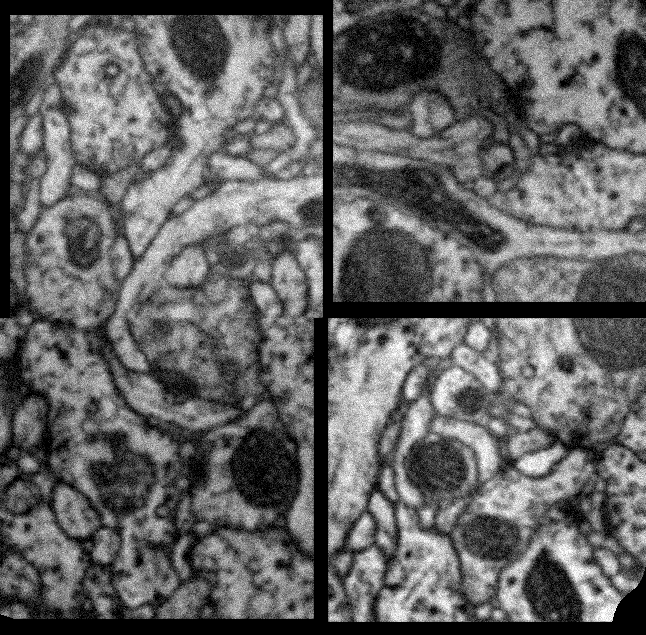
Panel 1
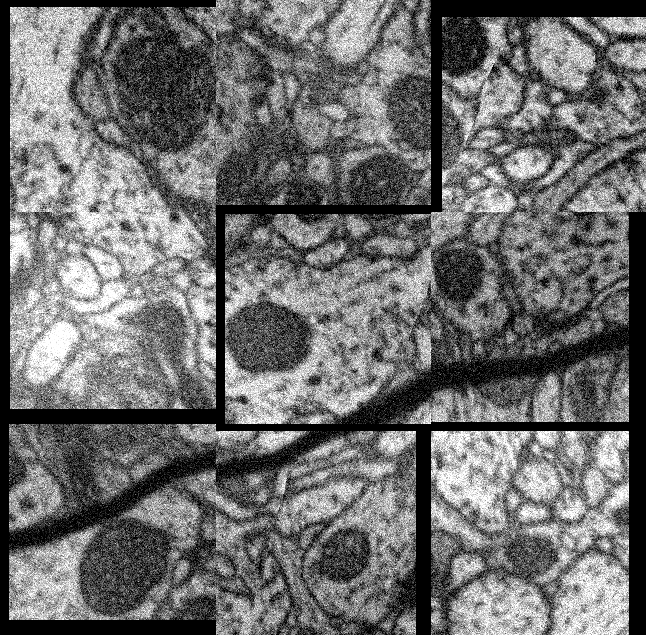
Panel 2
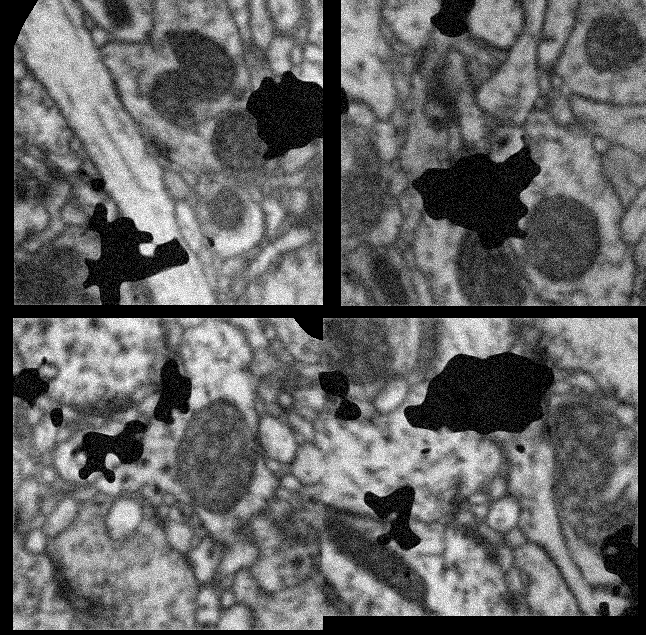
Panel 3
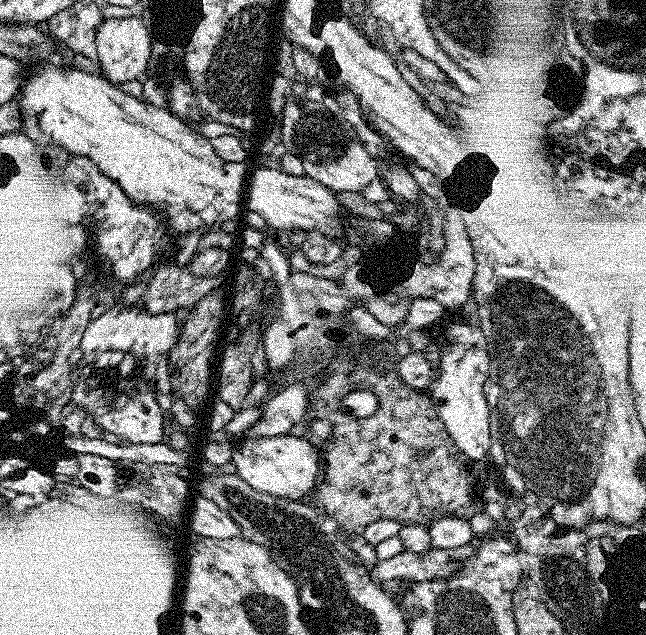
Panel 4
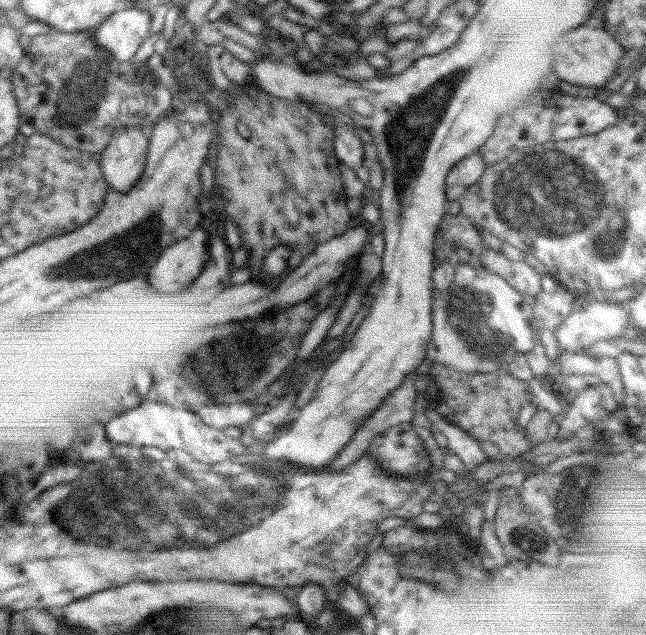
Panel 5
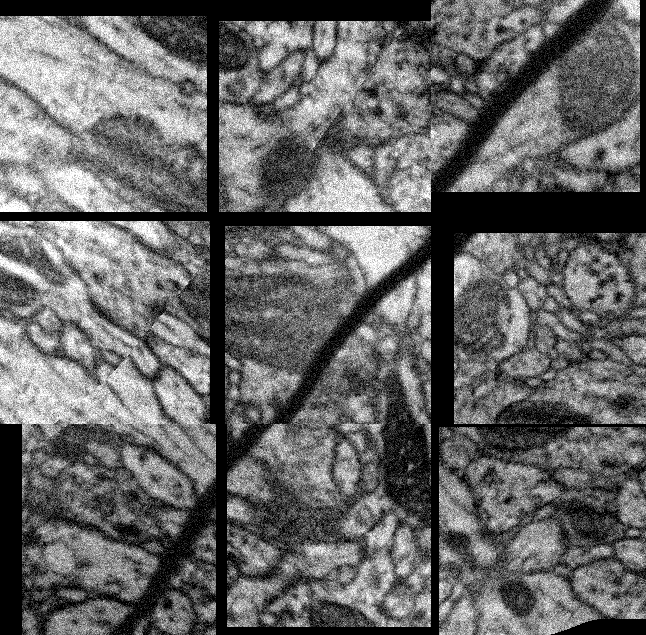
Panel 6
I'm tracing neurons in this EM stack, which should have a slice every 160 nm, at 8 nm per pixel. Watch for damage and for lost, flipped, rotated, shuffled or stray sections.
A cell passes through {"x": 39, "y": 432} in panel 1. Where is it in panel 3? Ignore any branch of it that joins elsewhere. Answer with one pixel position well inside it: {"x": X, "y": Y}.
{"x": 310, "y": 468}

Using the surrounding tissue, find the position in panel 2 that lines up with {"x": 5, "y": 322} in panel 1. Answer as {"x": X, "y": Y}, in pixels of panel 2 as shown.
{"x": 451, "y": 561}

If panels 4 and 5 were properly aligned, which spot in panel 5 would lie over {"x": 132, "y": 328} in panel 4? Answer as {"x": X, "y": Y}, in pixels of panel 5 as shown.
{"x": 292, "y": 53}

